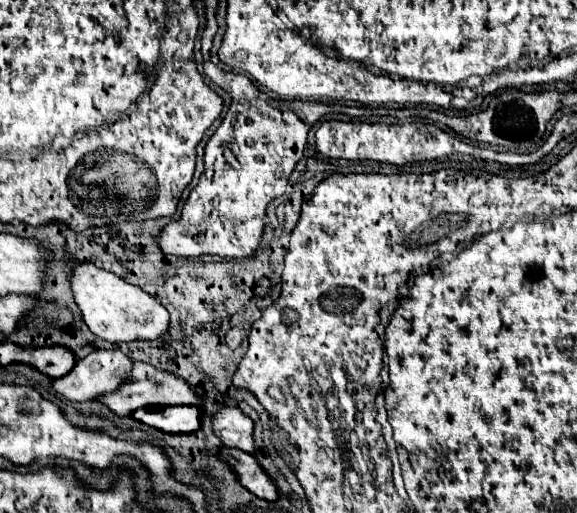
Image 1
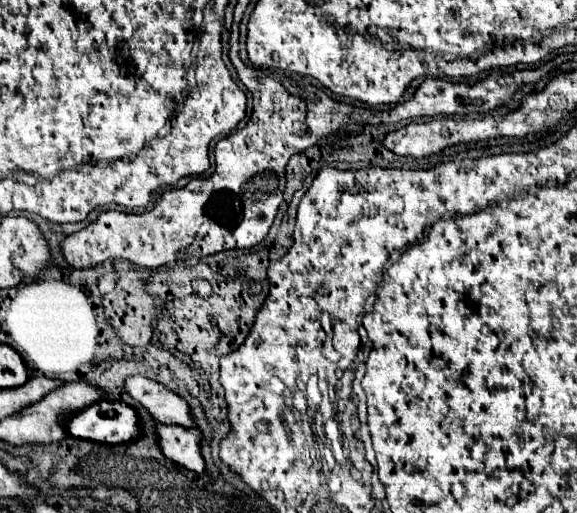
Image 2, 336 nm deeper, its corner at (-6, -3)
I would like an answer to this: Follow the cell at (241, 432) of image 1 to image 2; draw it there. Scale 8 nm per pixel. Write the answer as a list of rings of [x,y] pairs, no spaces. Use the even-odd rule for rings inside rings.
[[[131,376],[125,380],[125,392],[131,394],[131,398],[137,400],[157,422],[197,428],[187,402],[163,384],[143,376]]]

